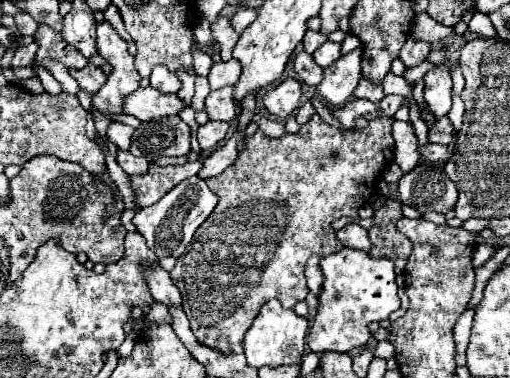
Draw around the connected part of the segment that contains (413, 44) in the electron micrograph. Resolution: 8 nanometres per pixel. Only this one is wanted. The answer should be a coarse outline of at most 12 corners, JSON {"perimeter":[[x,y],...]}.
{"perimeter":[[413,40],[399,52],[407,68],[425,62],[431,50],[429,42]]}

